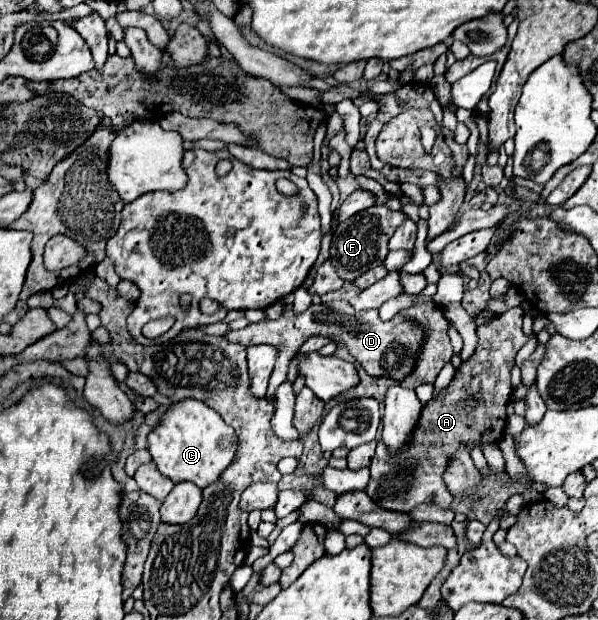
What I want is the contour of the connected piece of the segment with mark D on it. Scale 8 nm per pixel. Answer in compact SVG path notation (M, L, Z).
M336 300L330 304L310 304L310 308L294 316L292 310L284 312L278 320L264 320L258 324L248 324L242 330L230 330L224 334L228 342L238 342L244 346L250 344L272 344L278 348L278 356L271 374L266 396L275 397L277 388L287 380L290 360L299 351L303 343L313 335L330 336L336 342L342 342L348 352L356 358L356 362L370 374L370 376L388 376L392 380L402 380L406 374L412 372L416 354L420 348L420 326L408 322L402 316L394 316L388 322L378 318L378 310L352 310L348 302Z

